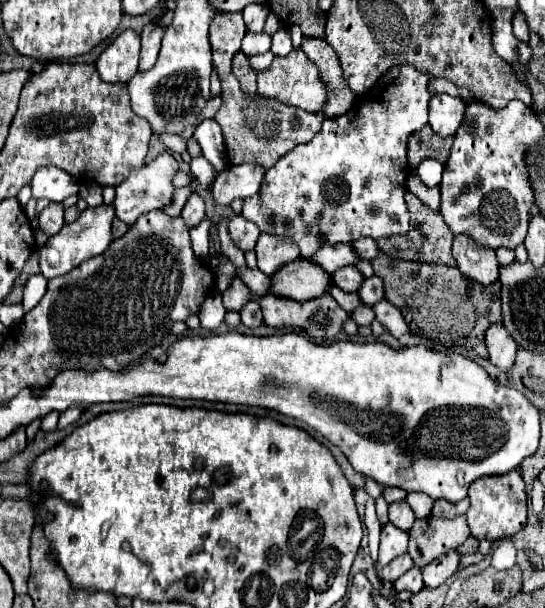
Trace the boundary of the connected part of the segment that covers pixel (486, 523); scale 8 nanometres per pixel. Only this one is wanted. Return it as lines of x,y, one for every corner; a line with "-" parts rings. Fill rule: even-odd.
512,470
502,476
478,478
470,486
468,498
470,498
470,508
466,512
468,526
470,526
470,534
478,540
494,542
494,540
508,538
508,536
516,534
518,530
522,530
526,524
528,496
526,496
526,484
518,470

